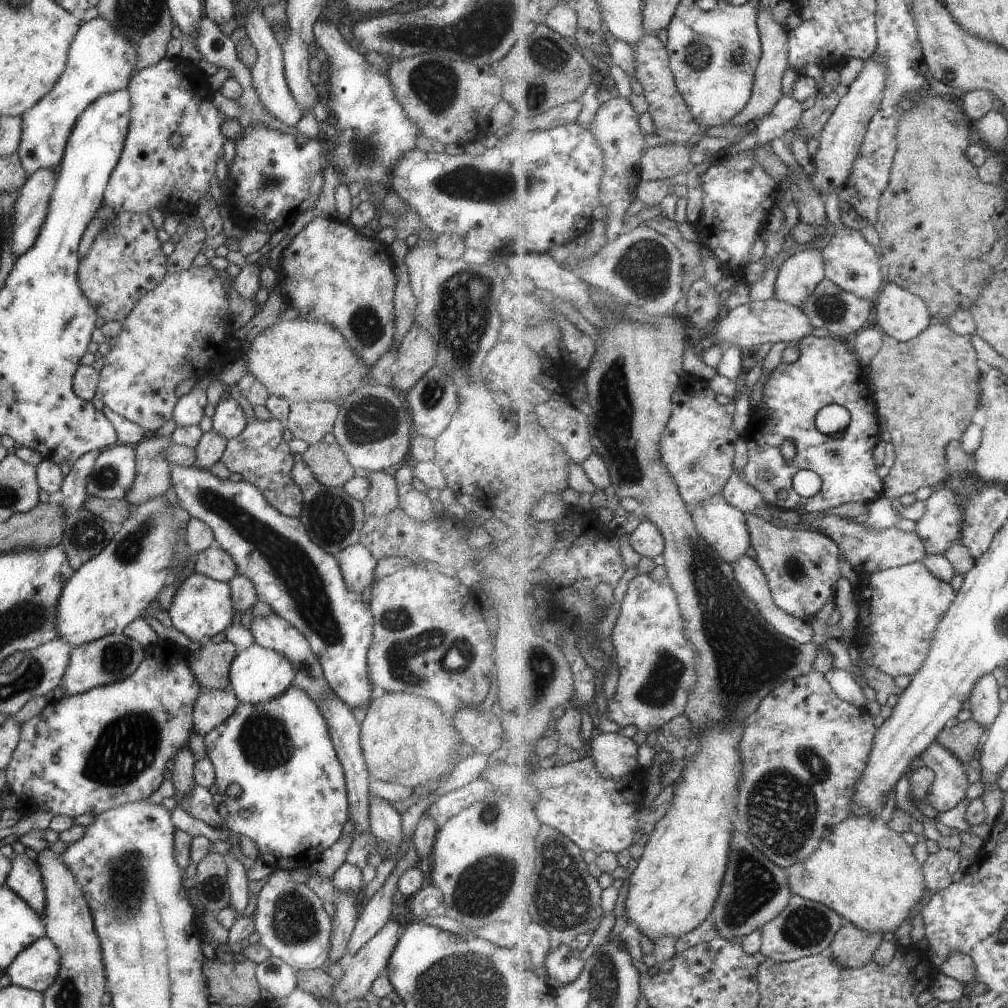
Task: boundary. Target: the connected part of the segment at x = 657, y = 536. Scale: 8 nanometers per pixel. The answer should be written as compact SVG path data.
M651 521L642 522L628 540L630 547L641 558L652 559L664 554L666 538Z

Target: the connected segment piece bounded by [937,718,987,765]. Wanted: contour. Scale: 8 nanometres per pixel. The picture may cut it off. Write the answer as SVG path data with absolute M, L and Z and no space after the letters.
M971 718L967 722L959 722L954 727L943 729L937 741L955 752L957 758L967 765L974 759L972 756L977 744L983 744L986 735L986 728Z

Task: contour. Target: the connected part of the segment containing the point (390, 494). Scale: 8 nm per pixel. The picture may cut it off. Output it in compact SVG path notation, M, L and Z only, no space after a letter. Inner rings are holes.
M382 470L369 471L370 484L367 496L362 502L364 516L382 515L398 506L398 492L393 475Z

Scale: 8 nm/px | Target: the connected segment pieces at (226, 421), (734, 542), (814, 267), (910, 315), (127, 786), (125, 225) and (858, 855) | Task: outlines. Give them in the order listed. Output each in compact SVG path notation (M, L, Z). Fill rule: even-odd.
M232 398L219 401L214 406L214 414L212 416L212 430L219 436L229 439L235 438L248 423L245 413L237 402Z
M719 495L705 501L692 514L699 534L702 534L707 546L714 550L720 559L734 567L743 557L747 556L749 548L752 547L752 542L746 514L741 512L741 509L731 506L731 503L728 503L724 496Z
M822 249L797 252L782 263L774 297L802 309L825 278Z
M889 282L875 304L874 323L899 342L909 342L936 324L930 307L919 295Z
M158 640L154 645L145 647L145 656L135 669L126 679L107 685L96 686L82 693L68 695L66 698L55 699L49 701L43 707L43 710L28 718L23 724L20 724L20 733L18 741L13 750L11 758L5 769L6 784L9 785L11 792L18 798L19 808L17 812L21 815L29 815L33 812L51 812L53 815L65 815L69 818L75 818L79 814L99 814L103 811L115 808L116 806L147 799L151 793L161 787L161 781L167 777L169 764L174 756L178 753L178 749L187 747L191 736L193 736L192 723L192 706L203 691L194 679L190 671L189 652L175 645L175 643Z
M118 212L111 220L104 222L85 258L79 259L76 272L79 288L103 320L119 321L121 323L131 312L139 297L153 290L166 275L166 256L161 251L160 242L155 235L155 231L147 213Z
M879 815L847 818L823 839L817 853L787 872L793 895L831 907L868 933L894 932L915 915L929 895L912 846Z

